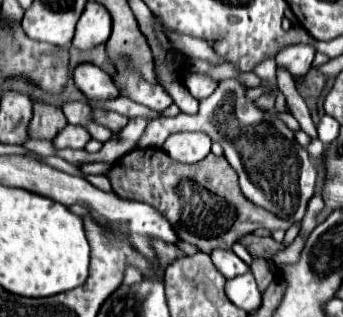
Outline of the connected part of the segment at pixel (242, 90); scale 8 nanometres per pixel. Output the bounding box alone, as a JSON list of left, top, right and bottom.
[139,79,317,221]

